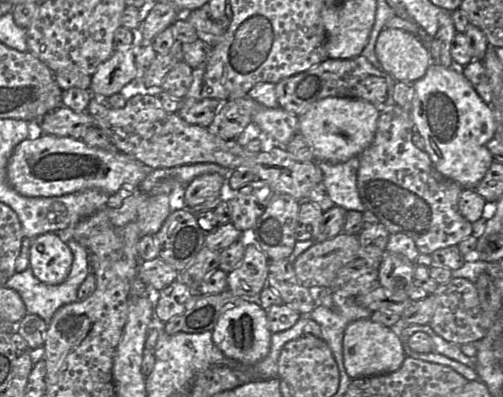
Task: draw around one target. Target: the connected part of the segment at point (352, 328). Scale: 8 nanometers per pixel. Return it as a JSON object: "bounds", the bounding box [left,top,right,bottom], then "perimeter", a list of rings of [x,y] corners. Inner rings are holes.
{"bounds":[343,319,405,380],"perimeter":[[[370,319],[353,321],[347,325],[343,338],[343,361],[352,380],[396,372],[405,358],[397,329],[387,328]]]}

